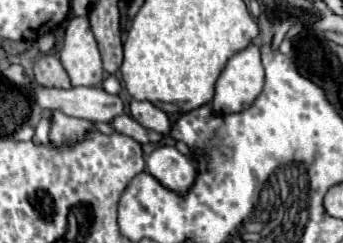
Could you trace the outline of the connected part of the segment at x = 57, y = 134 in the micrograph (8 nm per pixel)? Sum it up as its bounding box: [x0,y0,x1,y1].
[49,111,87,145]

